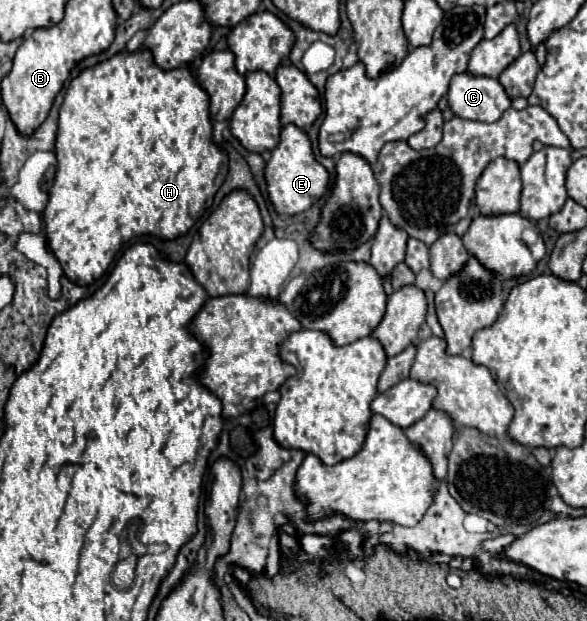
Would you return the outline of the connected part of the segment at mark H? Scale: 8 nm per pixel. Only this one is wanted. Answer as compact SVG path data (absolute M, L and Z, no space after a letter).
M138 50L132 54L116 54L112 60L106 60L94 68L82 70L70 82L70 88L60 106L54 154L58 158L58 172L56 172L54 184L50 188L50 200L42 214L44 232L46 232L48 248L60 260L64 276L78 286L90 286L92 282L96 282L108 270L116 252L120 252L120 248L124 248L130 240L134 240L138 236L150 234L150 236L158 236L160 240L176 240L178 236L184 236L212 206L214 194L222 186L226 172L228 172L226 154L212 142L212 122L208 118L208 94L200 88L200 84L196 84L196 78L192 76L188 66L174 68L174 70L162 70L154 64L152 54L148 50Z

